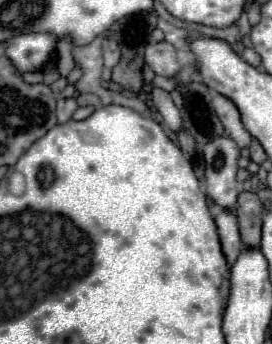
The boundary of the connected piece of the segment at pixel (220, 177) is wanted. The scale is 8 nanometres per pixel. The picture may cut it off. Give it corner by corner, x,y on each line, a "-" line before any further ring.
221,134
205,144
203,154
207,194
215,200
215,204
231,208
239,194
235,180
239,168
239,146
233,142
229,134

